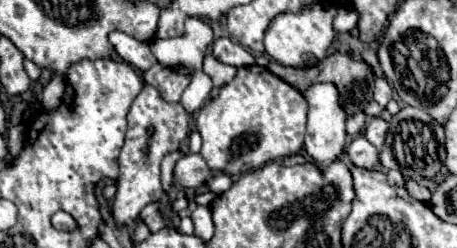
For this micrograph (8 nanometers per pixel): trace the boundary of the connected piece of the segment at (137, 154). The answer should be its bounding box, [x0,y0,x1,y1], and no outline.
[112,85,188,225]

